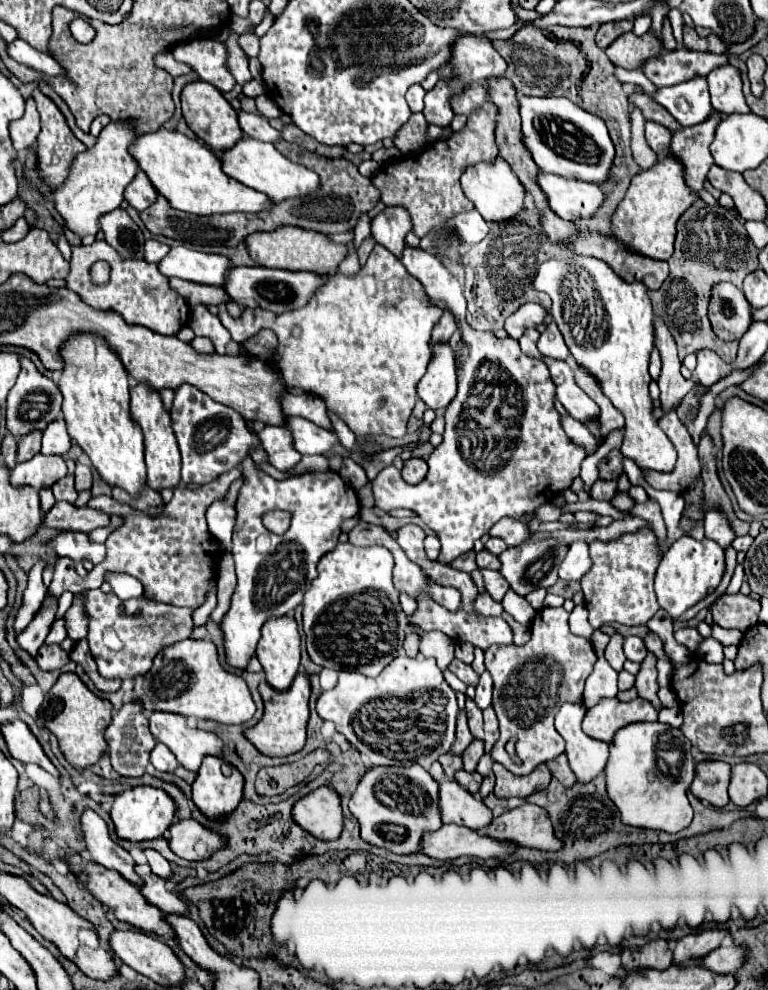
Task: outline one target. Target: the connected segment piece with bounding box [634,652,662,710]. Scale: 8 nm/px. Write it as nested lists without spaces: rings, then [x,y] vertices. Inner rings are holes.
[[[652,652],[646,654],[646,658],[640,662],[640,672],[636,674],[636,690],[640,698],[646,698],[648,702],[654,704],[656,710],[662,708],[656,692],[658,692],[658,684],[656,684],[656,656]]]

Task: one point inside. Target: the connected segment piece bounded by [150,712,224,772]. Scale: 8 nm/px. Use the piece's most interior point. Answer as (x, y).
(190, 745)

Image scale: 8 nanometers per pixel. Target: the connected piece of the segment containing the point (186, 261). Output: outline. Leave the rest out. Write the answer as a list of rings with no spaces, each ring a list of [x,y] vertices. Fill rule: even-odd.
[[[176,246],[166,258],[162,258],[158,268],[164,276],[176,276],[198,284],[222,286],[232,268],[232,262],[228,256],[222,254],[206,254]]]

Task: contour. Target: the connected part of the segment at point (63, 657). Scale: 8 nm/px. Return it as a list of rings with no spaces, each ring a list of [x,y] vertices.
[[[44,644],[36,656],[36,662],[42,670],[56,670],[62,668],[70,658],[70,654],[60,648],[60,644]]]

